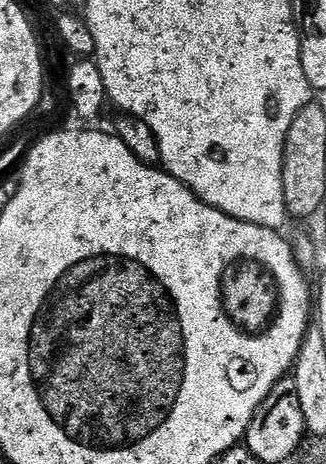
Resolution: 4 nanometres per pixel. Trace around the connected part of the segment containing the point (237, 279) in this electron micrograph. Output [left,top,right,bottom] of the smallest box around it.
[218,256,282,342]

